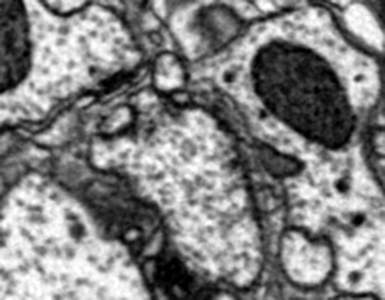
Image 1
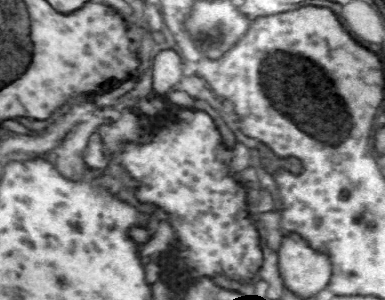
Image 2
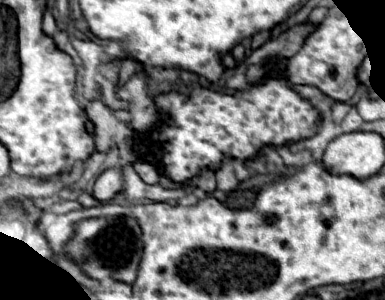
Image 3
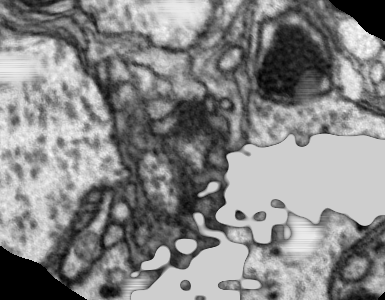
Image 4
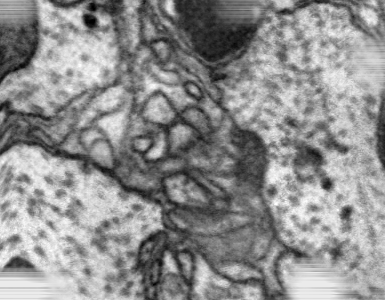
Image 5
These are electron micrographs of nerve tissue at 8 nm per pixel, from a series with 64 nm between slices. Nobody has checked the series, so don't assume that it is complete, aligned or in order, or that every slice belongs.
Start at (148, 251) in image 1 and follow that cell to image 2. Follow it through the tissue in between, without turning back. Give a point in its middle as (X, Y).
(161, 242)

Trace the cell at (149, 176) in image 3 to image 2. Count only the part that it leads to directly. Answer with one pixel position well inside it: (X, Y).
(181, 99)

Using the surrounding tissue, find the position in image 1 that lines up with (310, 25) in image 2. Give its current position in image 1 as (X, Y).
(310, 25)

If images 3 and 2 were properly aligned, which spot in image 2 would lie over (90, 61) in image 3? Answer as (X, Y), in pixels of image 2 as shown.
(59, 130)

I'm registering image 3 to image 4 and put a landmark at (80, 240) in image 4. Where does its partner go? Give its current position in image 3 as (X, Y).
(280, 36)

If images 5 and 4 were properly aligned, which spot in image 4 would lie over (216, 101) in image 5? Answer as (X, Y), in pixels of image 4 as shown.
(242, 127)

